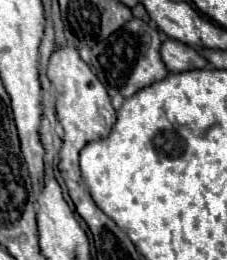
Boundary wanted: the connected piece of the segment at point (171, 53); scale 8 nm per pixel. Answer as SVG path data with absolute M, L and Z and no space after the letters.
M166 38L162 42L162 48L160 48L160 54L162 54L162 60L166 64L166 68L170 72L184 72L184 70L194 70L196 66L198 68L206 68L208 66L208 60L204 56L198 54L198 60L196 60L196 52L192 46L184 44L184 42L178 42L178 40L172 40L172 38Z

